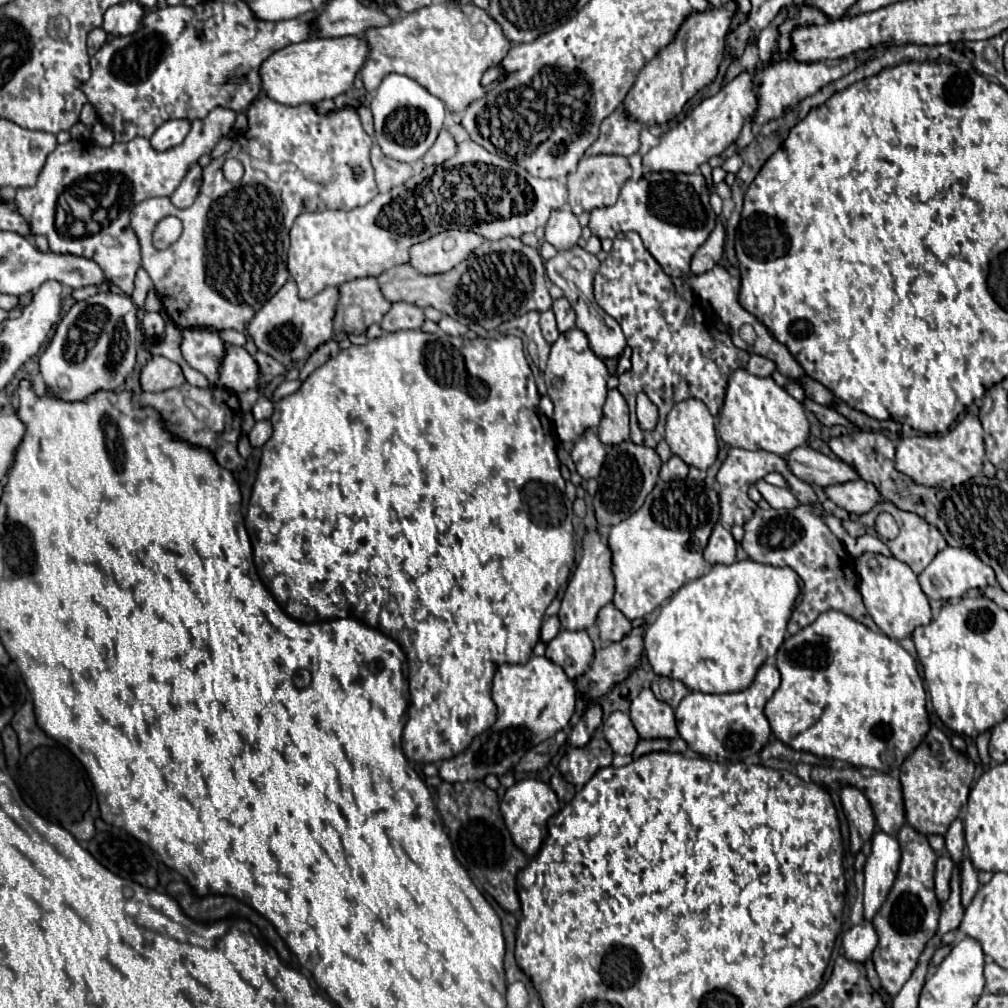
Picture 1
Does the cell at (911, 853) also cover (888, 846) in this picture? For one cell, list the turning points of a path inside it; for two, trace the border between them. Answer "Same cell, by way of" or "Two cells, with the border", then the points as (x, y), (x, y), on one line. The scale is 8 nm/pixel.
Two cells, with the border (871, 921), (884, 904), (897, 877), (901, 861), (901, 849), (897, 836)

